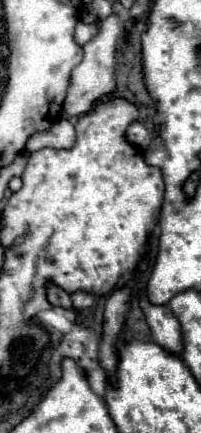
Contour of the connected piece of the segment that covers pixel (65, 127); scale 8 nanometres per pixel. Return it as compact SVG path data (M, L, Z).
M61 118L57 120L49 130L45 132L37 132L29 138L27 142L27 152L35 152L35 150L41 150L41 148L63 148L63 150L69 150L75 146L75 126Z

